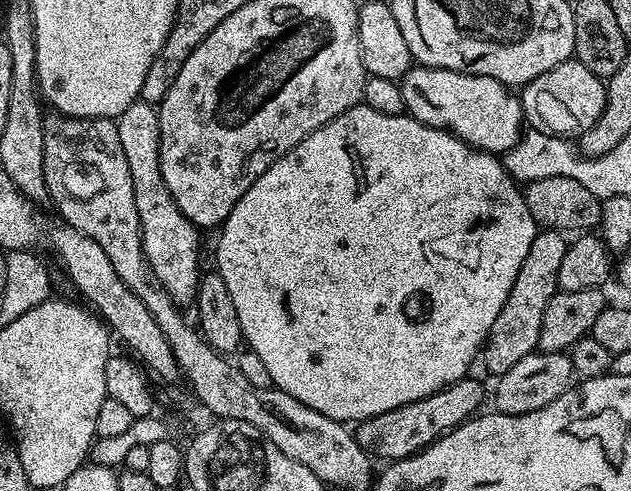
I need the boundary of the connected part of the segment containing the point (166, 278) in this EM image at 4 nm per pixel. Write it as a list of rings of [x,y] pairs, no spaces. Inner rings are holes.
[[[140,99],[133,101],[127,111],[116,118],[119,143],[123,143],[123,155],[127,159],[127,171],[131,171],[131,187],[135,191],[135,207],[139,211],[143,255],[151,267],[158,285],[171,295],[179,307],[192,306],[197,299],[197,285],[203,276],[201,269],[201,237],[197,226],[179,211],[167,183],[161,174],[161,132],[159,115],[154,106]]]

